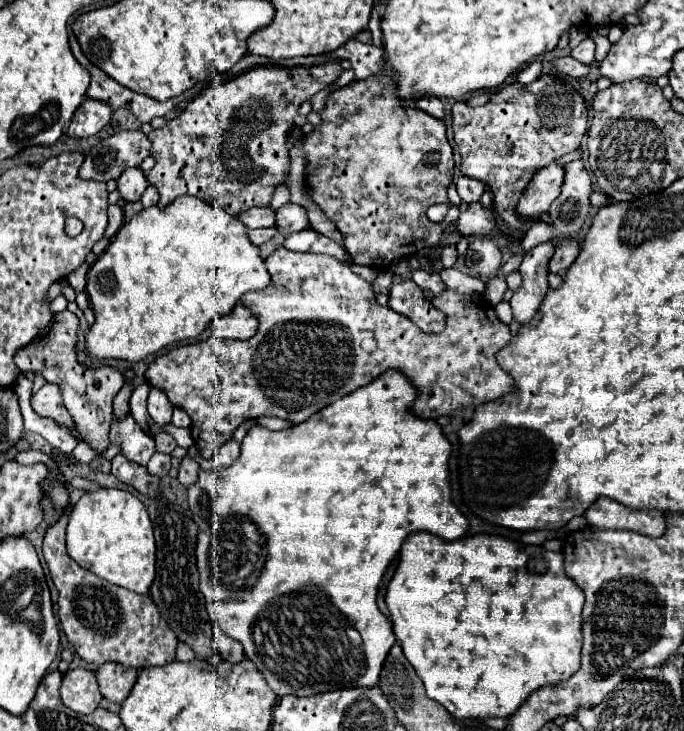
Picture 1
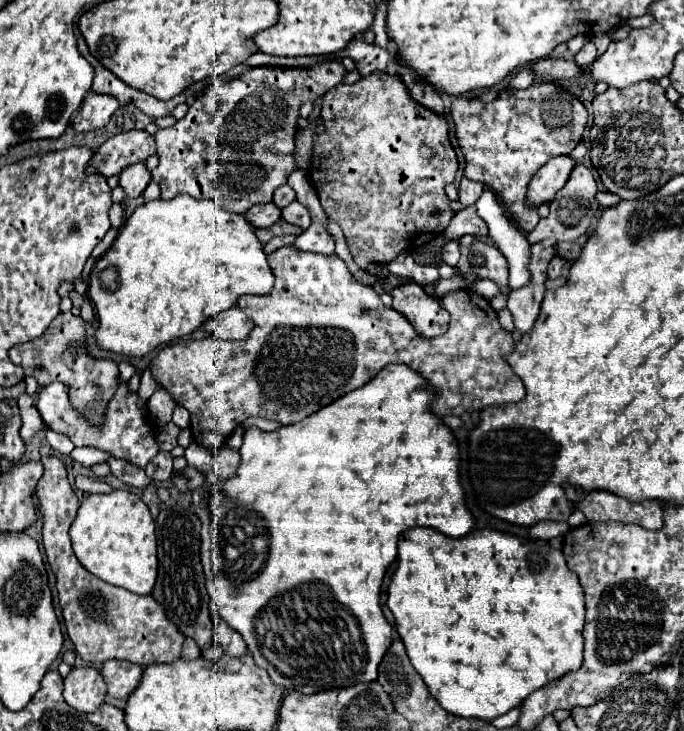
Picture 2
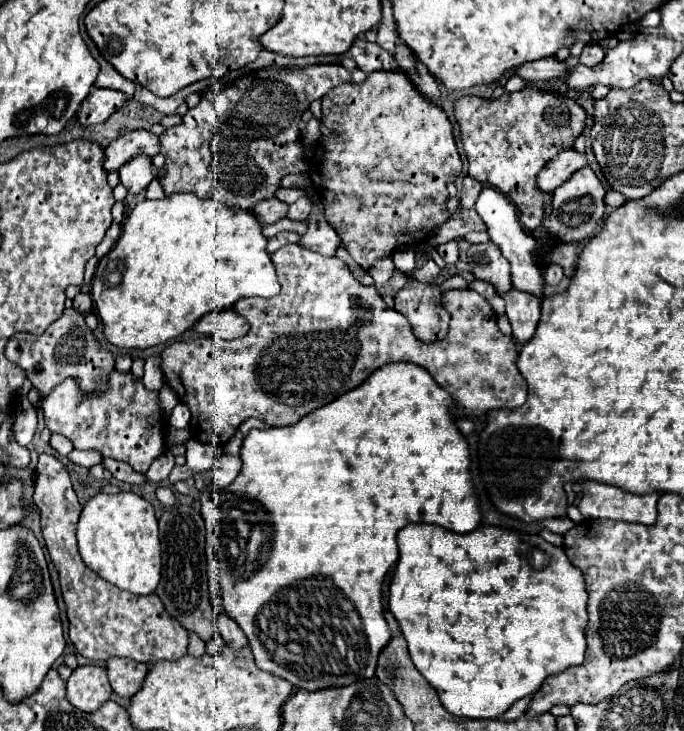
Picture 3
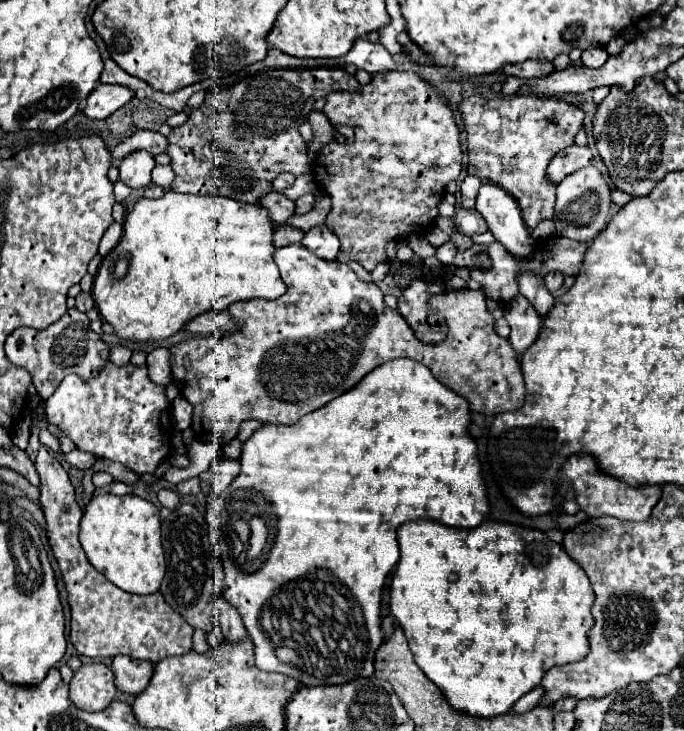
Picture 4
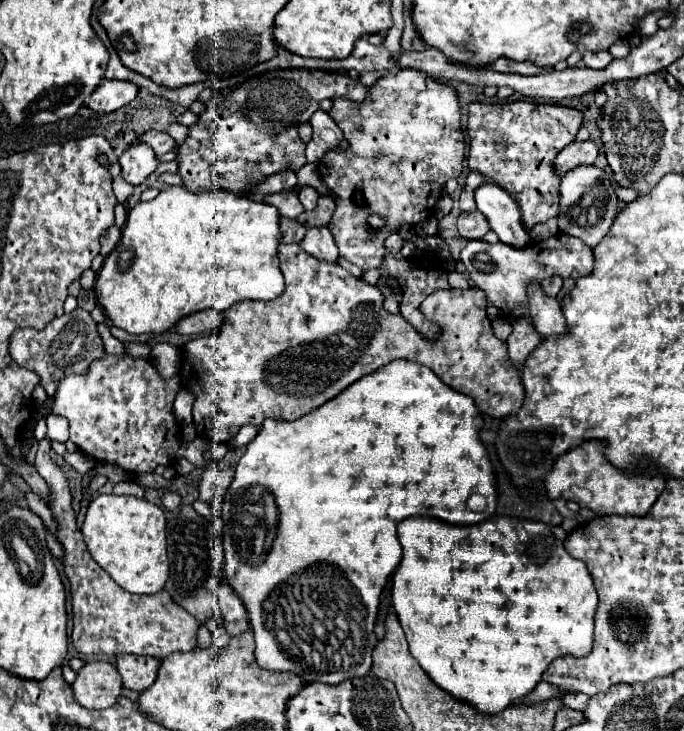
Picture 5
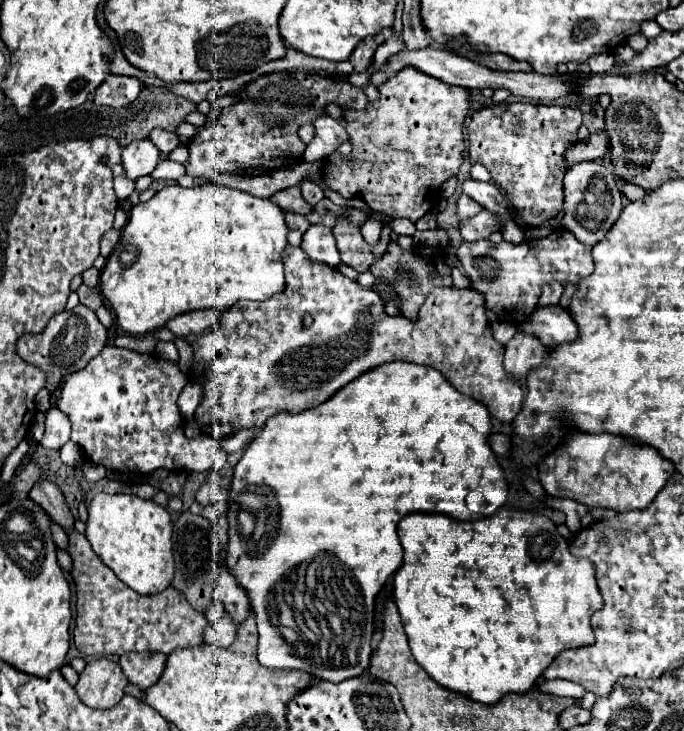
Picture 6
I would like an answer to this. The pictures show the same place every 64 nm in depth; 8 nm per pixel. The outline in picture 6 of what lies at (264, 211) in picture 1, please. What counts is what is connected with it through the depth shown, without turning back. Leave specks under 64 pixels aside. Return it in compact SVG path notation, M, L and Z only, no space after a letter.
M290 186L286 190L280 190L276 192L272 198L270 198L274 204L280 204L280 208L284 212L294 212L294 214L308 214L312 210L312 206L308 206L304 202L304 198L300 196L300 186Z

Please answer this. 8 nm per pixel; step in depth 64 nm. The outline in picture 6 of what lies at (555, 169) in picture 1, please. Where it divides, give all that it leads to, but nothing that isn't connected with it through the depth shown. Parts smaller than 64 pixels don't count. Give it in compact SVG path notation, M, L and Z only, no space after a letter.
M606 132L590 134L586 140L580 140L572 148L568 148L568 152L564 154L566 168L572 166L572 164L578 164L578 162L600 160L604 154L608 154L608 136L606 136Z

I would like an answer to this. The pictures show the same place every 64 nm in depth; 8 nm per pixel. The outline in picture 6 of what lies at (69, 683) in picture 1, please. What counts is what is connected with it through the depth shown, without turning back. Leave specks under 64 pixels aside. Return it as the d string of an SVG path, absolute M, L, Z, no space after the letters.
M100 658L86 664L74 686L80 700L92 708L112 708L124 696L124 686L128 680L120 666L112 660Z

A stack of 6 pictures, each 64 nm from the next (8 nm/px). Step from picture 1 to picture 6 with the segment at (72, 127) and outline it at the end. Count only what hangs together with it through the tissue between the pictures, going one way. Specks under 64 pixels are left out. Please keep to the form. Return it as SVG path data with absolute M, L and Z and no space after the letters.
M108 74L104 84L100 84L100 88L94 94L94 104L122 108L122 106L130 104L132 100L136 100L140 90L142 90L142 84L138 80L128 78L128 76Z

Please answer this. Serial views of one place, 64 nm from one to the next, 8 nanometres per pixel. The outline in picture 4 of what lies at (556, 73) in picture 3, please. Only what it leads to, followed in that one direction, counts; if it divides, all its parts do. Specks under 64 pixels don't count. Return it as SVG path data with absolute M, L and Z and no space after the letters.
M526 60L520 64L508 64L502 68L504 74L516 76L516 78L526 78L526 80L548 76L548 72L552 72L552 70L556 70L556 68L548 60Z

